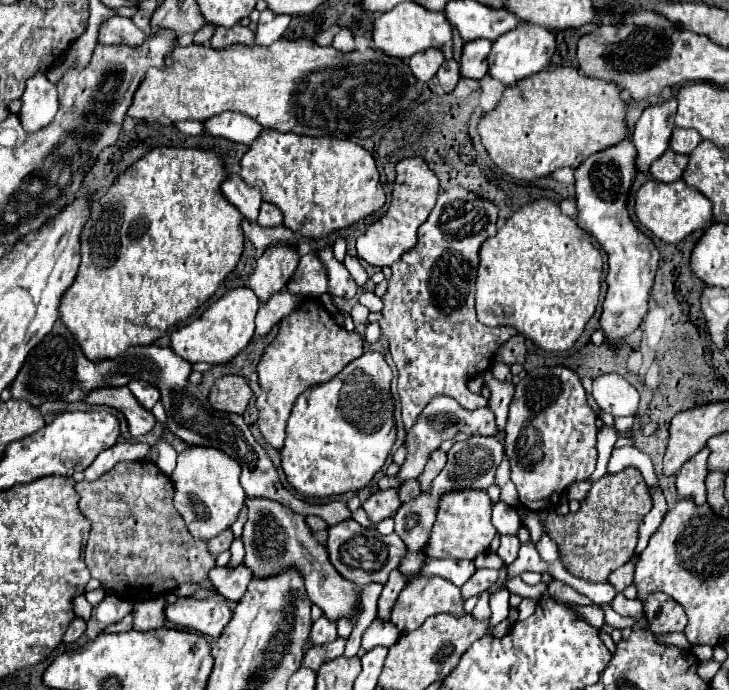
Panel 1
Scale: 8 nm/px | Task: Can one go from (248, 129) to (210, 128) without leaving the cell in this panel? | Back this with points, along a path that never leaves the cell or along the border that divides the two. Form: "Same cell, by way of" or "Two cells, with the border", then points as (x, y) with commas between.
Same cell, by way of (229, 131)

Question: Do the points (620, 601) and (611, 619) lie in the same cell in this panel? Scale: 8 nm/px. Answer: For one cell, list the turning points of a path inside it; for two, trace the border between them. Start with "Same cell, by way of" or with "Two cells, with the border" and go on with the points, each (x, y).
Two cells, with the border (610, 605), (613, 609), (613, 612), (619, 613), (621, 616), (629, 616), (636, 619), (635, 624), (632, 626), (631, 629)

